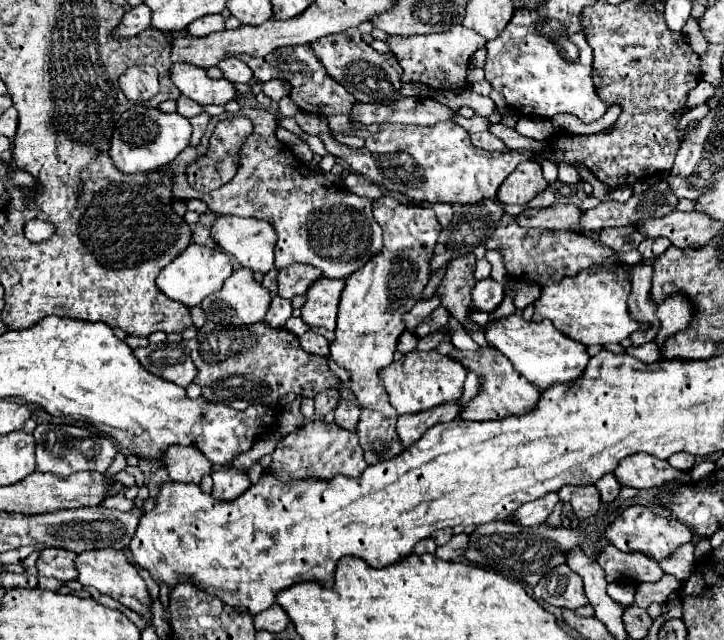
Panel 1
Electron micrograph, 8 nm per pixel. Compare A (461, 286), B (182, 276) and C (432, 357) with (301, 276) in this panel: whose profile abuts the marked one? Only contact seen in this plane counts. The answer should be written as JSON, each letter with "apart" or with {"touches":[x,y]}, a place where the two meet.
{"A":"apart","B":"apart","C":"apart"}

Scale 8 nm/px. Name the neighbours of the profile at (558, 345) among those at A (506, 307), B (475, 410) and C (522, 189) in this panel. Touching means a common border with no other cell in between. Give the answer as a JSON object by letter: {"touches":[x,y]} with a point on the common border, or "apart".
{"A":{"touches":[502,317]},"B":{"touches":[515,369]},"C":"apart"}

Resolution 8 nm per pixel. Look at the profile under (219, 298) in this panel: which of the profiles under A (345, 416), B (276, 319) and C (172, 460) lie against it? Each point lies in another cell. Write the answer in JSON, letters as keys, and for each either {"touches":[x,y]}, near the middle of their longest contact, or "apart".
{"A":"apart","B":{"touches":[267,308]},"C":"apart"}

